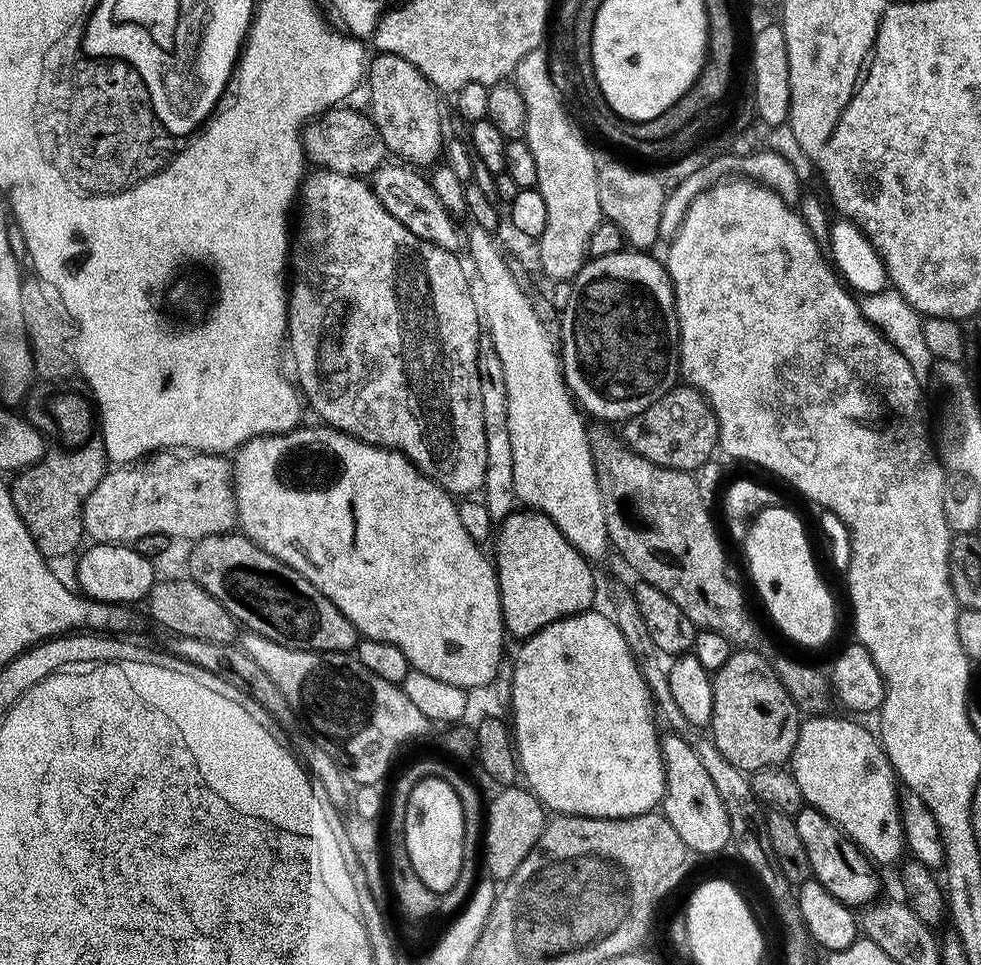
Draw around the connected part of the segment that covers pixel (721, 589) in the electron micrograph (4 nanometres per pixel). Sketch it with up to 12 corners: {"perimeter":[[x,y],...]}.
{"perimeter":[[593,431],[613,549],[697,630],[756,628],[692,472]]}

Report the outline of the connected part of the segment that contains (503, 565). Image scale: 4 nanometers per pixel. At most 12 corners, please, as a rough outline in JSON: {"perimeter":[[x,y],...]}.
{"perimeter":[[513,510],[494,567],[509,633],[589,611],[593,565],[547,514]]}

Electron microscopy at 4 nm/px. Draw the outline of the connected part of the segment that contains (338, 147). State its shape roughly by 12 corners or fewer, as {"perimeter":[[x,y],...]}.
{"perimeter":[[337,106],[308,121],[317,169],[368,178],[386,145],[371,115]]}

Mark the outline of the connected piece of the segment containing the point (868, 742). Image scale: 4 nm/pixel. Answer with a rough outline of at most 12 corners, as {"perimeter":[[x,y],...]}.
{"perimeter":[[812,714],[790,761],[805,801],[873,865],[906,852],[874,735]]}

